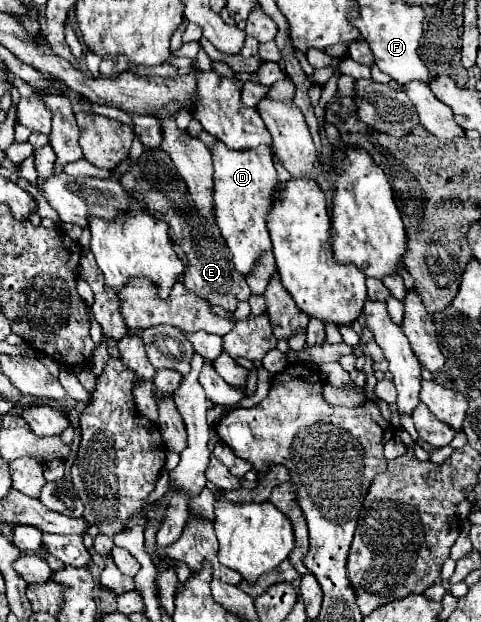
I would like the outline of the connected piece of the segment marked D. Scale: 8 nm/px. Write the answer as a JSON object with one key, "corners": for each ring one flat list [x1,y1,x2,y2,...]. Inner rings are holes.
{"corners":[[222,142,212,148,214,160,214,210,216,224,232,252,236,270,248,276,264,252,270,250,268,216,276,188,280,186,278,172,272,162,272,150,258,146,256,150,230,150]]}

